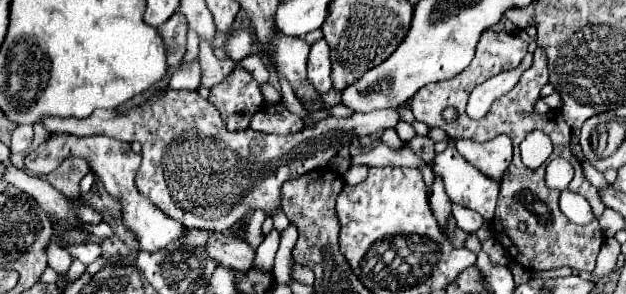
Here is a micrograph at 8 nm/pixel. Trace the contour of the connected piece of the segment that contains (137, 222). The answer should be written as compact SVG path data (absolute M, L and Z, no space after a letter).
M51 133L45 143L41 143L33 153L25 157L25 167L35 175L47 175L55 171L67 157L79 157L89 163L89 169L101 179L107 193L111 193L123 211L123 225L135 235L141 251L161 251L165 245L179 241L187 235L187 227L177 223L175 219L167 217L163 211L153 207L135 187L135 175L139 171L141 155L133 153L131 145L107 135L95 135L95 137L75 137L69 133Z

